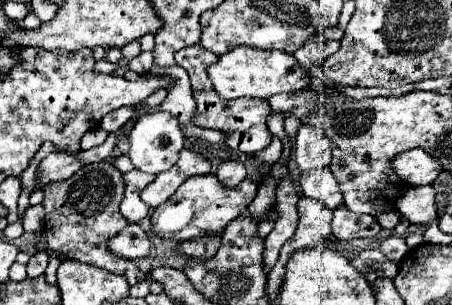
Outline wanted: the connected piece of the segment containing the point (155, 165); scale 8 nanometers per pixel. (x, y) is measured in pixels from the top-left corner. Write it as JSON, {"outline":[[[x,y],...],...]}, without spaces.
{"outline":[[[155,112],[141,116],[135,126],[129,132],[129,158],[137,170],[149,172],[149,174],[161,174],[169,170],[183,148],[183,132],[179,128],[179,120],[173,118],[169,112]]]}

